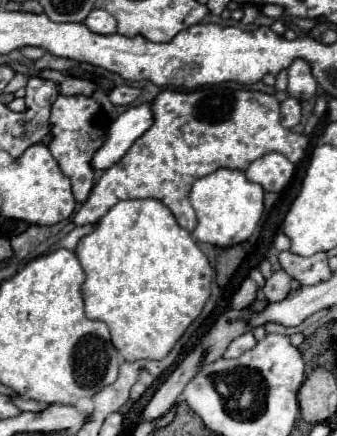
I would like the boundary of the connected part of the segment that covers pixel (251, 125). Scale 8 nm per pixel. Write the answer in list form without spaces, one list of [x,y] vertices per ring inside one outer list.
[[[223,85],[201,87],[201,89],[195,89],[195,91],[165,89],[153,101],[153,117],[155,117],[153,127],[143,137],[139,137],[131,145],[131,149],[115,165],[111,165],[101,175],[101,179],[93,187],[89,199],[73,215],[73,223],[75,225],[97,223],[113,205],[117,205],[117,201],[151,197],[151,199],[161,201],[165,207],[169,207],[171,213],[175,215],[177,223],[183,229],[193,231],[197,227],[197,217],[195,217],[195,211],[193,211],[193,207],[189,203],[189,191],[191,191],[191,185],[197,179],[213,173],[219,167],[245,171],[255,159],[259,159],[261,155],[271,153],[271,151],[283,153],[289,161],[299,163],[303,159],[305,147],[309,143],[305,135],[297,135],[297,133],[293,133],[293,131],[289,131],[289,129],[285,129],[281,125],[279,101],[273,95],[259,93],[259,91],[229,89],[229,87],[223,87]]]

